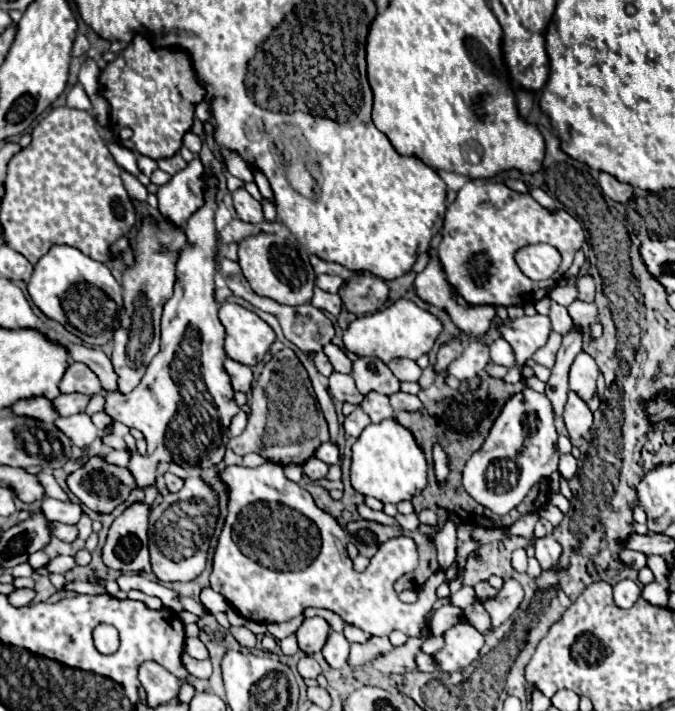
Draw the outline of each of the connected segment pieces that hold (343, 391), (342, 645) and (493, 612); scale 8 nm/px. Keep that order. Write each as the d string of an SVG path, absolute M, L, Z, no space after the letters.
M332 372L332 376L328 378L328 388L330 388L330 394L332 398L340 400L340 402L352 402L352 404L360 404L360 400L364 398L356 384L354 384L354 378L350 374L340 374L340 372Z
M332 632L322 648L322 654L332 668L340 668L348 660L348 648L350 648L350 642L346 640L346 636L342 632Z
M508 578L508 580L504 580L502 588L498 590L498 594L494 598L488 598L482 602L486 612L490 614L492 630L498 628L502 622L506 622L512 616L512 612L520 606L522 598L524 598L524 592L522 592L520 584L514 578Z

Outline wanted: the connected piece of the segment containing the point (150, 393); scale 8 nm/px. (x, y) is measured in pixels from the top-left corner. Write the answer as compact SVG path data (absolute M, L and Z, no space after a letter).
M206 182L206 204L204 204L204 208L200 208L198 212L194 212L192 218L190 218L188 224L186 224L188 246L180 252L180 258L178 258L178 264L176 264L176 288L174 288L174 296L172 296L172 298L166 302L166 306L164 306L160 352L152 358L152 362L148 364L148 370L146 370L144 378L140 380L140 384L138 384L132 392L128 392L128 394L120 394L120 392L110 392L110 394L106 394L106 406L104 406L104 412L106 412L114 422L122 422L122 424L126 424L126 426L130 426L130 428L138 428L138 430L146 436L146 442L148 442L148 454L146 454L146 456L132 456L130 462L128 462L130 474L134 476L134 480L136 480L136 484L138 484L140 490L144 490L144 488L156 484L156 466L158 466L158 462L160 462L160 460L172 460L172 452L170 452L170 448L178 448L178 450L180 450L180 444L182 444L182 452L186 454L186 456L182 458L186 466L198 466L198 464L202 464L204 468L208 468L208 466L218 464L218 462L224 458L226 440L228 440L228 436L226 436L226 432L228 432L228 424L230 424L232 416L238 414L238 410L240 410L240 408L236 406L236 402L232 402L232 386L228 384L228 374L224 372L224 366L222 366L226 352L224 352L224 328L222 328L222 324L220 324L220 320L218 320L218 304L216 304L216 300L214 300L214 272L216 272L216 262L214 262L214 252L212 252L212 246L216 244L214 210L216 210L216 202L214 202L214 182Z

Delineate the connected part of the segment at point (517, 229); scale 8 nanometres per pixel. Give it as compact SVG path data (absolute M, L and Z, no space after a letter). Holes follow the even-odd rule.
M468 180L466 184L464 184L464 188L458 192L458 198L448 206L448 212L446 212L446 218L444 218L444 228L442 228L442 232L444 232L444 238L442 238L442 242L440 242L440 246L438 246L438 258L440 258L440 262L442 262L442 266L444 266L444 272L446 272L446 276L448 276L448 280L450 280L450 284L452 286L456 286L456 290L458 290L458 294L462 296L462 298L466 298L468 300L468 304L472 304L472 306L478 306L478 304L492 304L492 306L498 306L498 304L502 304L502 306L512 306L512 304L520 304L520 306L524 306L526 304L526 300L528 300L528 304L534 304L536 300L540 300L540 298L544 298L556 284L558 284L558 280L562 278L562 274L570 268L570 264L572 264L572 258L574 258L574 252L582 246L582 242L584 242L584 228L582 228L582 224L574 218L574 216L570 216L566 210L548 210L548 208L544 208L544 206L540 206L530 194L520 194L520 192L514 192L514 190L510 190L504 182L492 182L492 180L482 180L482 182L474 182L474 180ZM538 242L546 242L546 244L550 244L550 246L554 246L554 248L560 248L560 256L562 256L562 264L560 264L560 270L558 270L558 280L556 280L556 276L554 278L548 278L548 280L542 280L542 282L534 282L534 280L530 280L530 278L526 278L522 272L520 272L520 268L516 266L516 262L514 262L514 254L516 254L516 250L518 248L522 248L522 246L526 246L526 244L538 244ZM478 254L484 254L486 258L488 258L488 278L486 280L482 280L482 282L478 282L476 278L474 278L474 274L472 274L472 260L474 260L474 256L478 256Z

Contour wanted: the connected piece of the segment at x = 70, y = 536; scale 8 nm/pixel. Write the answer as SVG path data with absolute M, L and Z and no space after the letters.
M50 522L50 528L52 528L52 534L64 542L74 542L76 536L78 536L78 530L76 526L70 526L70 524L62 524L62 522Z

